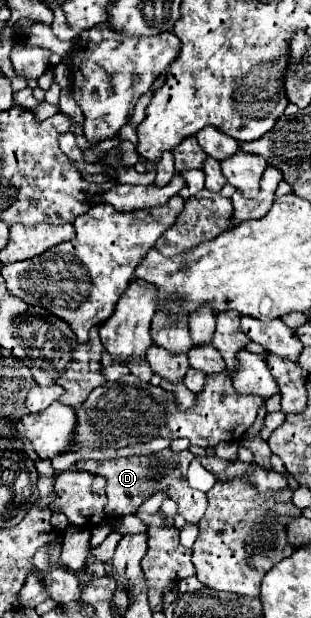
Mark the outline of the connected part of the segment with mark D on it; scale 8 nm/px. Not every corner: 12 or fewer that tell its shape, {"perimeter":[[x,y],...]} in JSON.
{"perimeter":[[171,448],[149,456],[79,460],[107,478],[105,514],[137,514],[165,488],[177,512],[197,524],[206,493],[187,484],[197,456]]}

